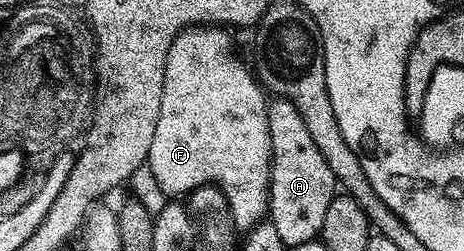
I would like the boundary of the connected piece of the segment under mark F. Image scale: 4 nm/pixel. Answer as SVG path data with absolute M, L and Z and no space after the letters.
M202 24L184 30L167 52L167 68L163 76L163 104L159 108L159 124L155 124L155 140L147 163L169 196L188 195L201 186L214 185L226 197L236 229L247 232L266 217L269 209L269 165L271 164L271 132L267 128L267 94L254 71L233 58L229 38L224 29Z

